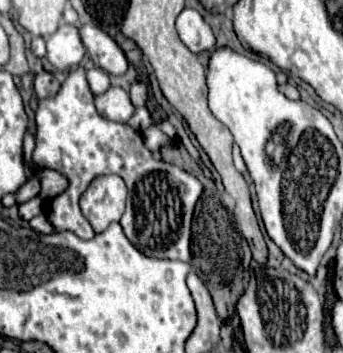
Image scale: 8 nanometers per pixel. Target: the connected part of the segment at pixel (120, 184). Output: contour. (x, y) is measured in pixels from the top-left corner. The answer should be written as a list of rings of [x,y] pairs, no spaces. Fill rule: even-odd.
[[[100,175],[94,179],[92,191],[88,189],[80,207],[96,233],[102,233],[112,221],[120,221],[126,203],[126,185],[118,175]]]

